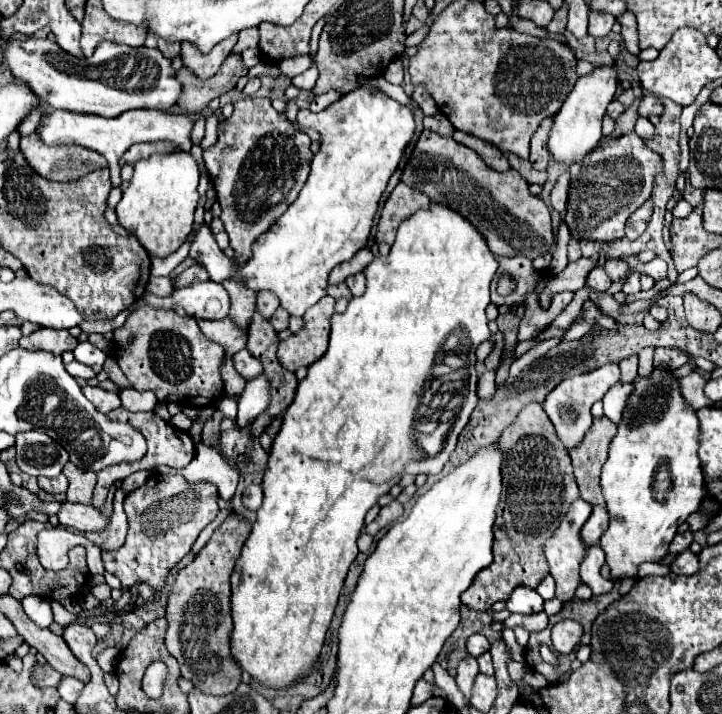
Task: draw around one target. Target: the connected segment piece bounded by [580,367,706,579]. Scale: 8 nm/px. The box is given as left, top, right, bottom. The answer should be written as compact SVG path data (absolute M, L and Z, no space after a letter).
M658 367L654 369L650 379L636 379L634 387L636 389L630 395L628 407L624 411L624 419L618 425L618 435L610 443L610 455L602 467L600 487L606 499L608 513L604 507L594 507L592 515L584 523L584 529L580 529L586 545L594 545L600 541L600 547L606 553L606 563L610 565L612 579L636 577L640 563L662 561L668 555L668 547L678 527L694 511L698 511L706 495L702 465L698 459L698 447L700 447L698 417L696 417L696 411L690 409L682 399L678 389L678 379L670 377L662 367Z

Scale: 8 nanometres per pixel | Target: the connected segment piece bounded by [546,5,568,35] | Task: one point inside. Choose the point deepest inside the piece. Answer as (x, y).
(558, 25)

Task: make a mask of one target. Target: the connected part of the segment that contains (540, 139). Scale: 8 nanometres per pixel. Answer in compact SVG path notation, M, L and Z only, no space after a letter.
M546 117L542 121L542 125L538 127L538 131L534 133L532 143L530 143L530 163L538 171L546 171L546 165L550 161L548 145L546 143L548 143L548 133L552 129L552 121L554 121L554 117Z

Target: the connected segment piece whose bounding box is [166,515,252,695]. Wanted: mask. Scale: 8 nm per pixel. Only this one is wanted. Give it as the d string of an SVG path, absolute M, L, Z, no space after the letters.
M230 515L214 531L196 559L178 571L178 577L168 591L166 649L180 663L182 677L190 679L202 693L228 695L234 693L240 683L242 671L230 655L230 571L240 557L250 529L252 525L246 519Z

